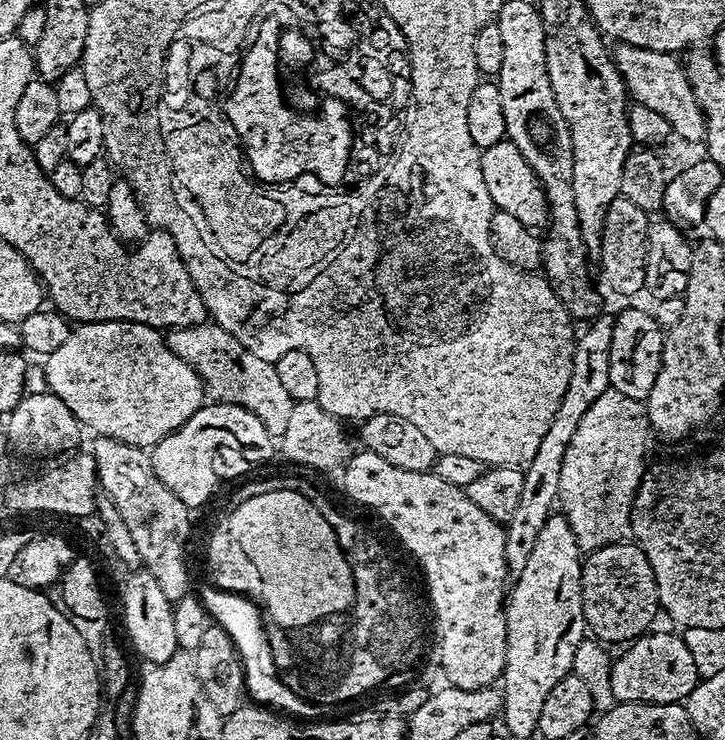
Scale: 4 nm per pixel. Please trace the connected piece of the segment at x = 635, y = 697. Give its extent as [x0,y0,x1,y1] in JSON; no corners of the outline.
[610,630,702,704]

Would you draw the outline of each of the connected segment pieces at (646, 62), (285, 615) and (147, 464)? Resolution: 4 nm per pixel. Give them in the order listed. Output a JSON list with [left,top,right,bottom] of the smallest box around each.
[[611,43,706,145],[231,489,354,630],[90,436,189,602]]

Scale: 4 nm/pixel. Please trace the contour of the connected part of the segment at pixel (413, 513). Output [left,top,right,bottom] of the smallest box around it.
[343,450,509,690]

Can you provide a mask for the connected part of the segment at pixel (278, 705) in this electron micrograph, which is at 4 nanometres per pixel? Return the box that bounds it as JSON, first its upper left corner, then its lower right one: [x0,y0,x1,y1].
[199,586,321,718]

